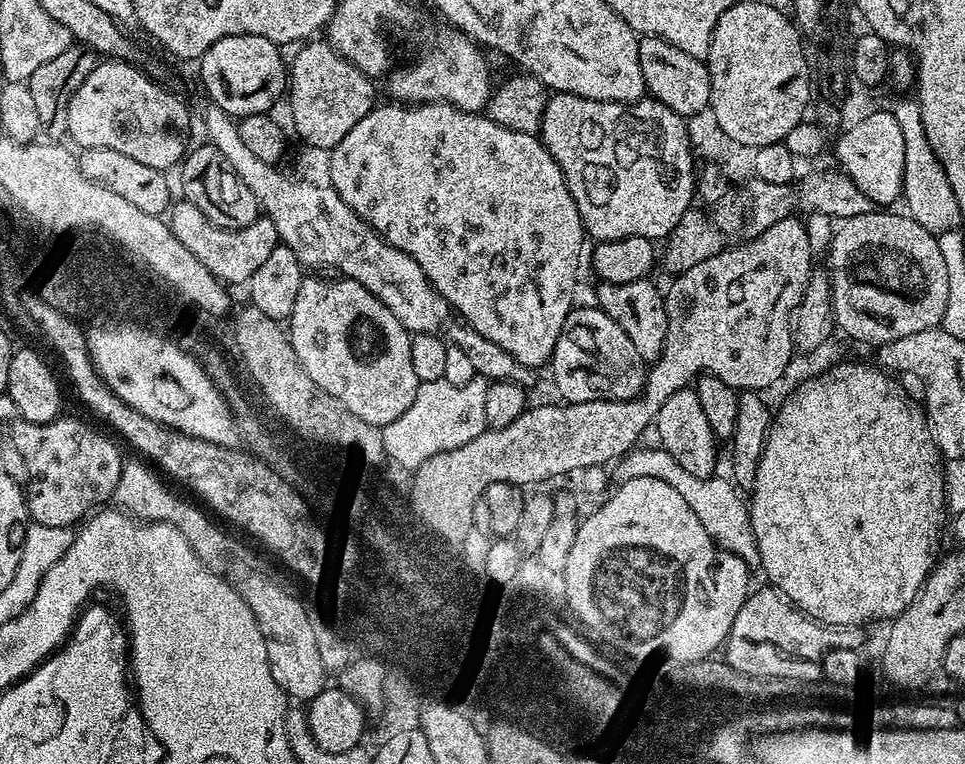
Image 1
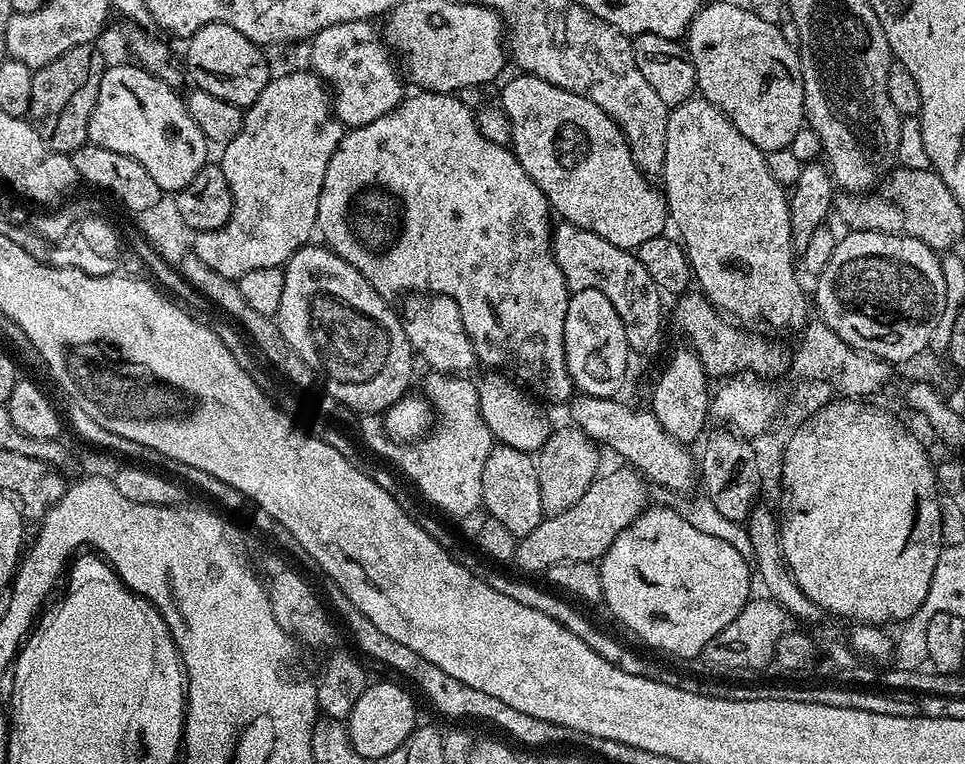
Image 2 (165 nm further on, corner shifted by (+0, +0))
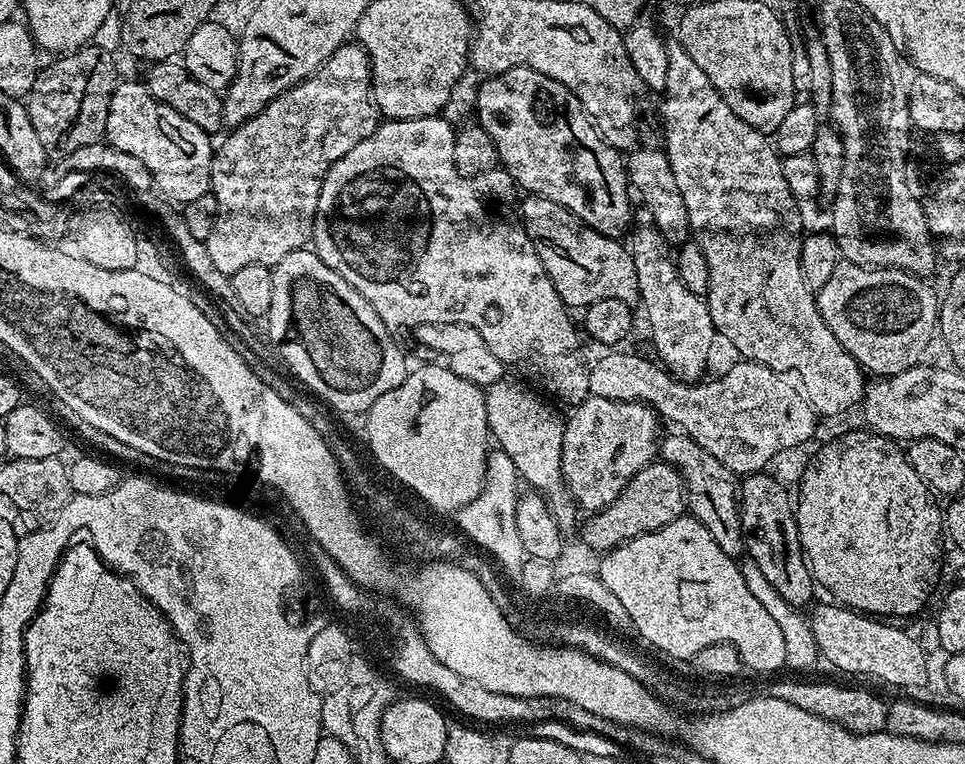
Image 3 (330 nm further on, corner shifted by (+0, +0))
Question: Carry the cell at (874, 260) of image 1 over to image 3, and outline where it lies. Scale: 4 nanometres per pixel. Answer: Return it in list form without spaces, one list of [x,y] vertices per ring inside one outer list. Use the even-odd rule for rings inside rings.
[[[841,259],[826,286],[816,292],[816,305],[826,326],[830,326],[830,334],[842,342],[844,349],[860,363],[865,373],[872,375],[873,372],[872,376],[876,378],[890,377],[919,365],[926,342],[930,342],[938,332],[938,296],[932,293],[931,286],[924,280],[927,279],[902,268],[867,268],[864,264]]]

